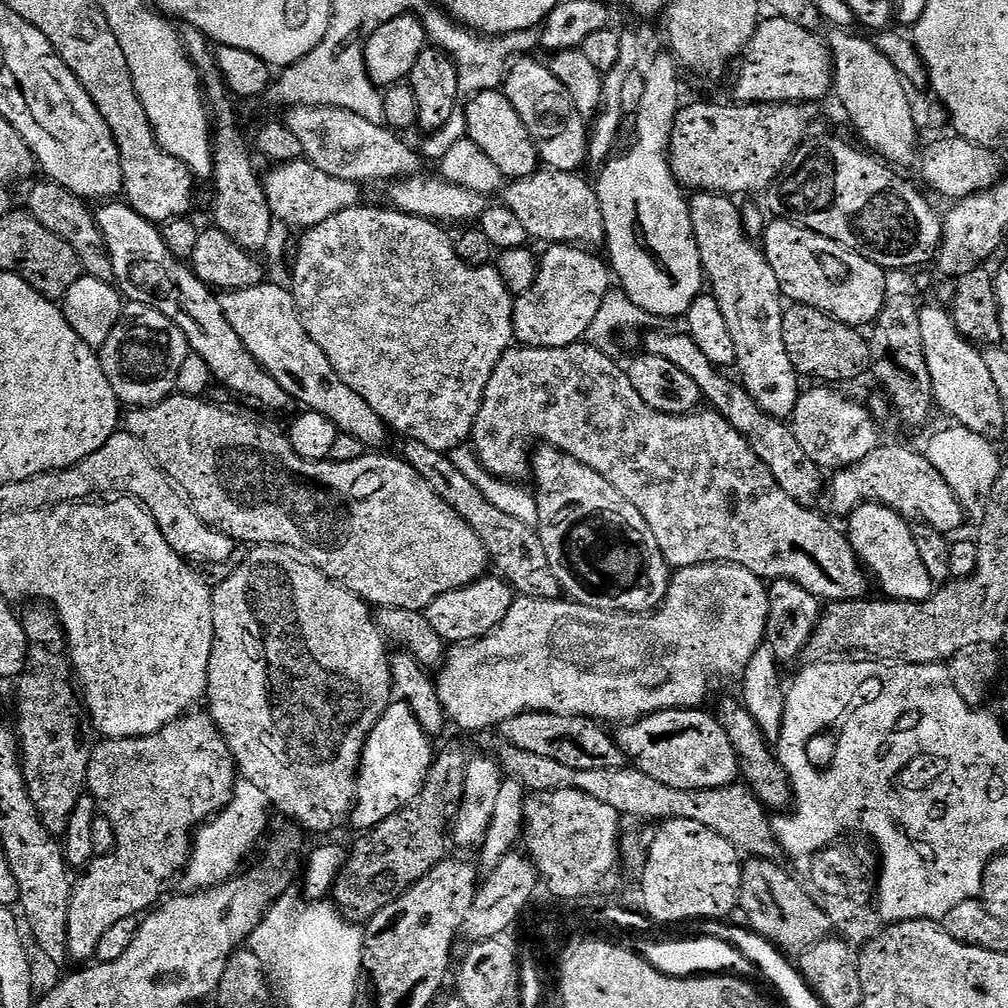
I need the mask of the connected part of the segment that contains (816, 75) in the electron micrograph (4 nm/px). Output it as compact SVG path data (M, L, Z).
M769 15L761 19L754 38L745 48L744 55L735 69L735 99L741 104L802 104L820 102L827 92L829 95L834 88L832 53L828 51L827 43L823 39L819 40L816 35L813 29L798 26L798 22L790 22L781 16Z

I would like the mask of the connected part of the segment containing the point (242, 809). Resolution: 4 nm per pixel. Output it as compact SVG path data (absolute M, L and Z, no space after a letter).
M241 779L232 794L232 801L224 811L213 816L206 824L200 825L194 836L192 859L182 873L183 891L202 892L213 888L215 884L225 884L241 871L244 859L256 848L256 843L264 836L268 828L270 805L266 794L258 790L248 780Z

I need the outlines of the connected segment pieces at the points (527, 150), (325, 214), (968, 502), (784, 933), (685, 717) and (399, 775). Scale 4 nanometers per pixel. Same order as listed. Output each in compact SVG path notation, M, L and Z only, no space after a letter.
M503 91L478 93L467 101L466 106L464 124L468 127L467 139L472 140L478 150L483 150L509 181L521 180L537 172L541 167L540 155L530 138L530 130L526 130L526 122L518 118L518 110L514 110Z
M303 158L291 160L289 164L278 164L273 172L263 177L264 193L273 217L292 228L307 230L334 218L342 210L350 210L361 203L361 185L354 180L334 178L315 168L310 161Z
M959 426L948 427L952 428L944 428L929 438L926 455L934 470L938 470L942 478L946 478L946 484L950 486L950 490L954 490L965 509L972 510L975 504L983 505L990 490L994 490L994 482L998 482L1002 471L1000 456L989 437L974 434L974 430L966 430Z
M749 859L741 867L742 882L740 883L739 911L744 911L748 919L747 927L759 936L763 936L772 945L775 945L784 954L799 954L805 952L814 942L829 939L833 931L831 922L826 914L812 901L812 893L808 888L804 889L790 873L784 868L779 868L779 863L764 859Z
M671 708L661 712L651 712L649 716L644 716L640 720L625 723L615 733L616 744L623 750L624 759L632 768L649 775L664 786L673 787L674 790L706 791L729 787L737 783L740 763L719 719L713 713L711 716L704 711L700 708Z
M389 704L374 726L360 759L360 770L356 773L356 803L352 805L350 824L359 830L367 830L406 806L406 802L424 788L426 774L432 769L432 744L422 726L418 726L418 718L410 714L408 704Z

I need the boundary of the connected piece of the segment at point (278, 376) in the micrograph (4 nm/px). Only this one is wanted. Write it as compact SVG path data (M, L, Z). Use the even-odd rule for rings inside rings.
M265 282L237 292L226 292L219 297L222 314L230 326L234 326L234 334L242 338L242 346L254 354L258 363L266 369L286 390L293 401L296 400L309 412L326 414L338 431L350 434L350 438L358 438L366 450L380 450L390 437L390 429L366 402L362 402L359 394L354 394L342 378L338 378L338 370L330 366L330 358L310 334L306 334L306 326L302 326L300 315L291 291L287 287L279 288L276 284Z

